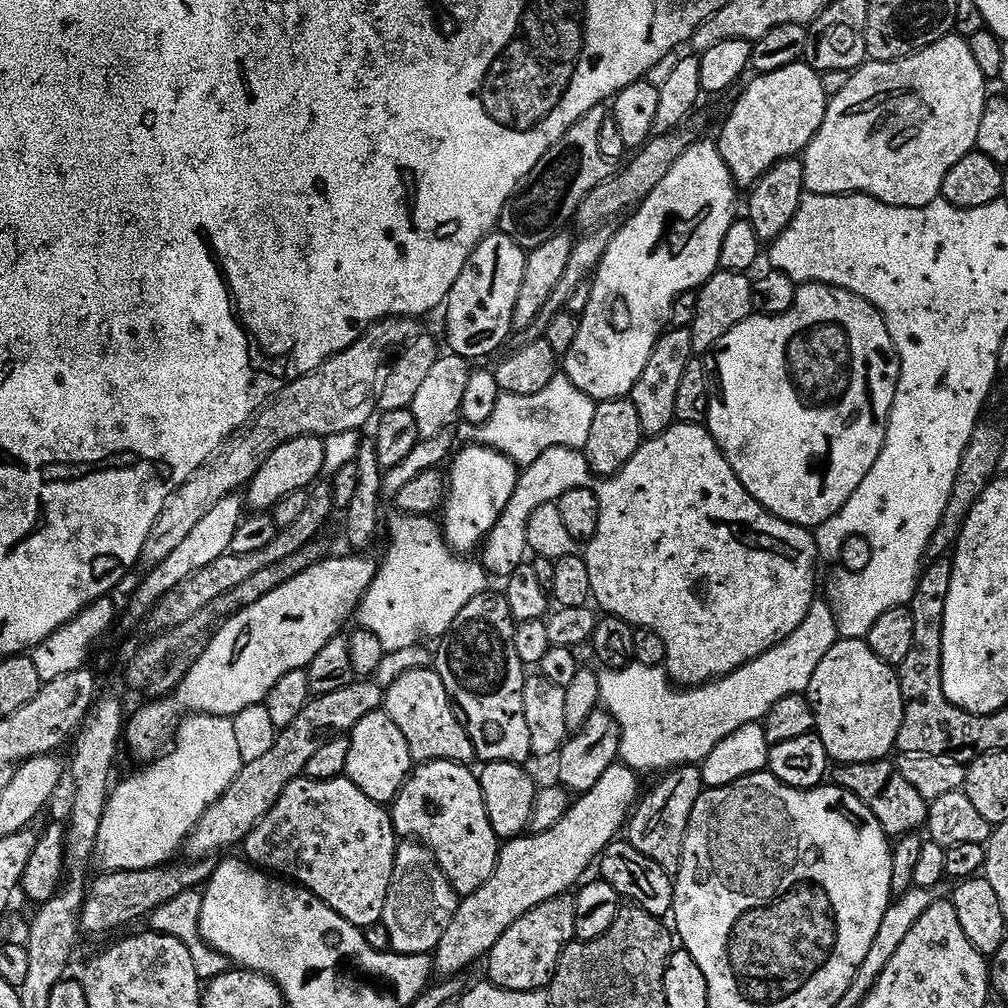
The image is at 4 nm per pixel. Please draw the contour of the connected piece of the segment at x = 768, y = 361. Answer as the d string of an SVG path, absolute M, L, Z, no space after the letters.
M802 284L797 287L794 306L781 316L746 317L730 334L726 334L710 353L710 391L708 393L708 418L706 427L714 442L722 450L726 462L734 470L738 482L746 486L746 490L764 509L778 518L791 524L797 524L809 530L815 530L834 518L850 502L850 494L862 486L862 478L870 474L874 462L878 462L878 454L882 454L882 446L886 442L886 430L890 410L894 406L894 394L900 381L900 356L896 352L894 342L890 338L888 323L884 315L870 302L858 298L841 288L829 284Z

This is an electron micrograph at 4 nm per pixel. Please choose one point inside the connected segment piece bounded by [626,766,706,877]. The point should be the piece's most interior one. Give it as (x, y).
(657, 827)

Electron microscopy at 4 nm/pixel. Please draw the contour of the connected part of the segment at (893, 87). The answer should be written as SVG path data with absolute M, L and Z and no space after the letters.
M958 35L943 36L938 42L934 42L929 48L907 56L904 60L891 60L885 64L879 62L865 62L851 73L846 82L846 90L842 94L831 97L828 101L826 118L814 134L814 138L808 143L808 147L802 153L804 161L804 187L813 196L842 196L845 194L859 194L872 196L878 202L886 202L890 206L899 208L921 208L927 204L941 199L940 191L942 182L946 182L946 174L966 158L976 147L978 142L978 126L982 122L982 110L984 103L990 95L989 85L984 79L982 70L978 70L978 62L974 62L974 54L970 54L970 46L967 39Z

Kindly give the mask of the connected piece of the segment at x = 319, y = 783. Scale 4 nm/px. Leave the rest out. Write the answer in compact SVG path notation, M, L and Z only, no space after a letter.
M292 780L277 798L266 818L244 838L243 855L249 864L271 870L315 894L346 922L361 930L381 923L384 919L386 894L390 890L390 874L394 874L394 858L398 847L398 833L392 824L392 813L387 807L362 794L354 782L339 780Z

